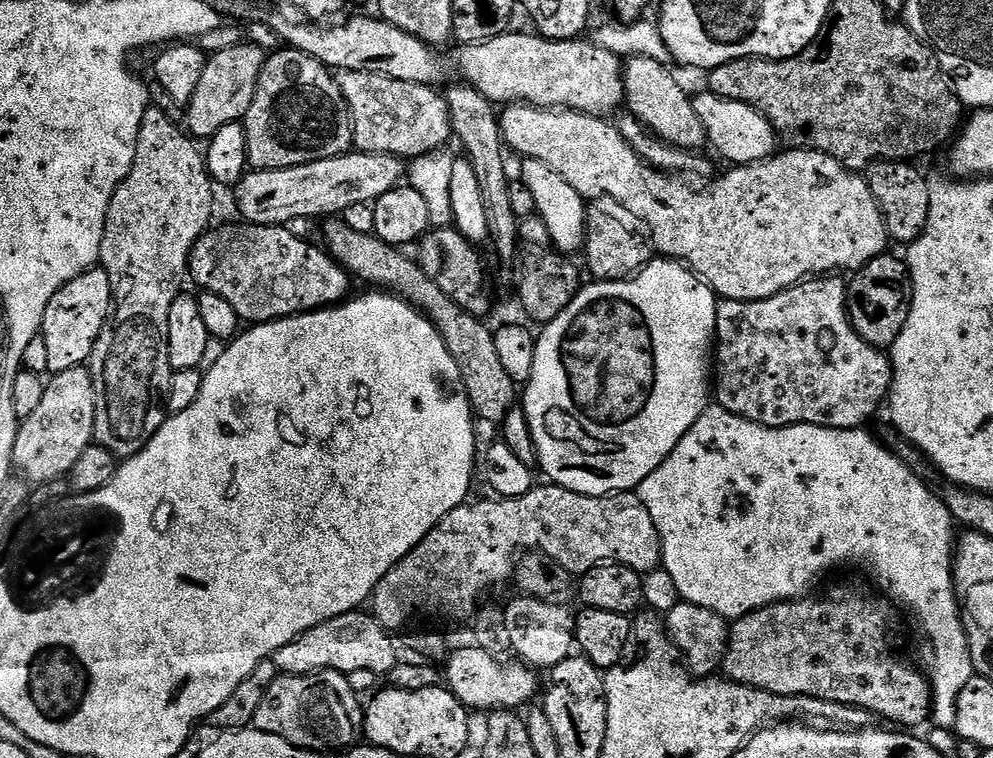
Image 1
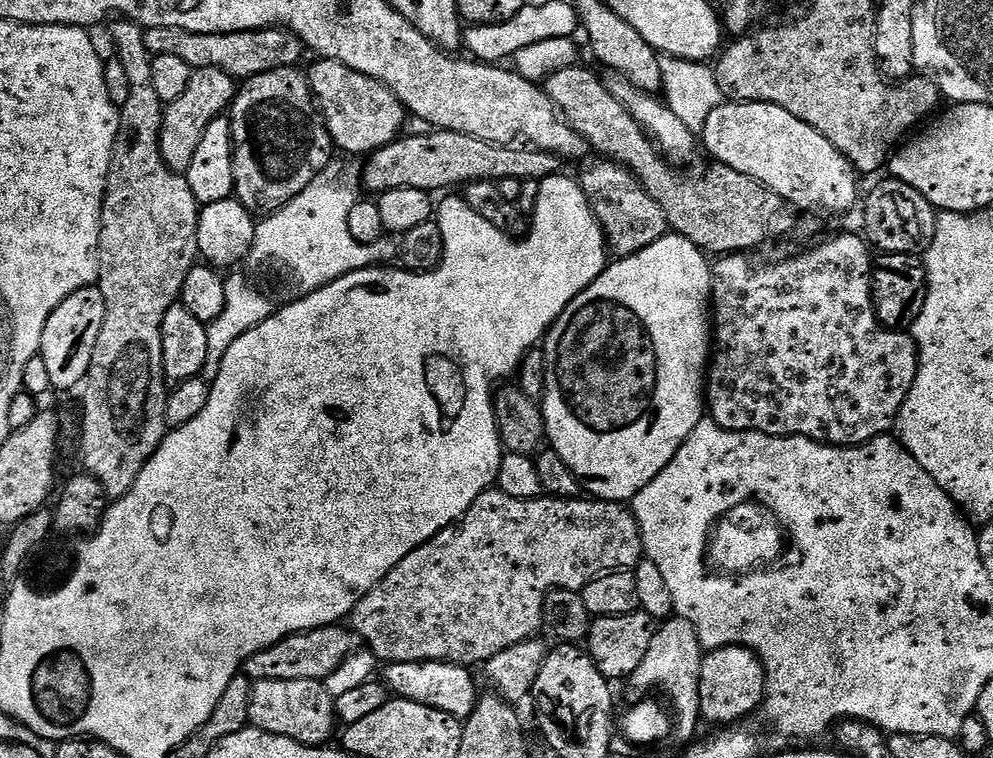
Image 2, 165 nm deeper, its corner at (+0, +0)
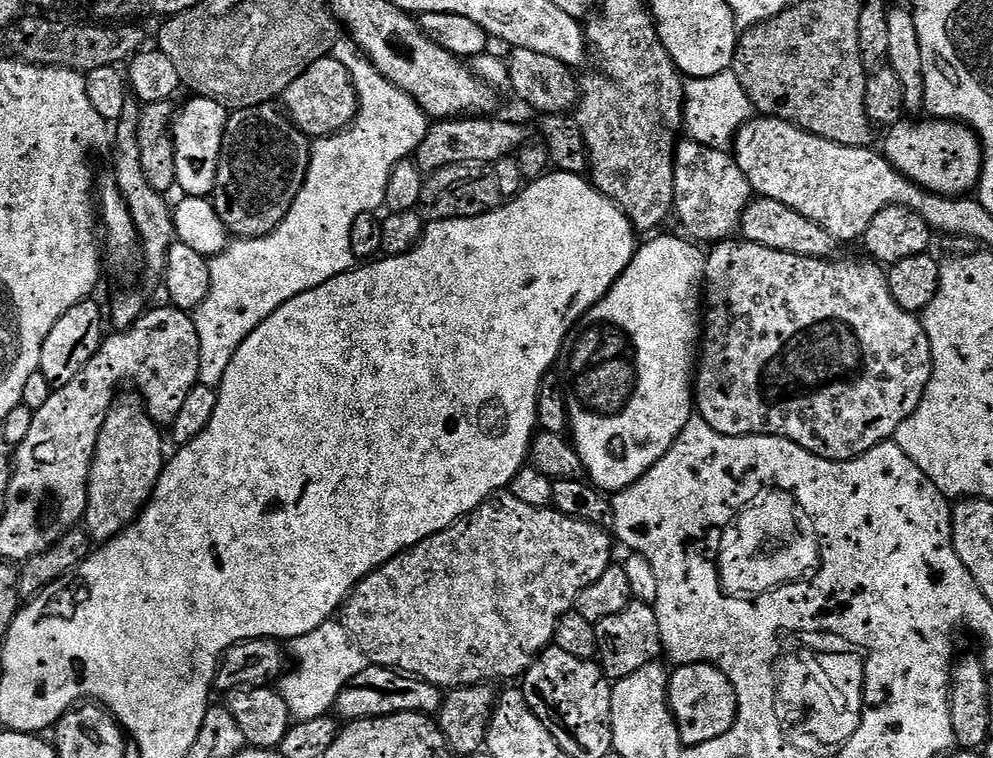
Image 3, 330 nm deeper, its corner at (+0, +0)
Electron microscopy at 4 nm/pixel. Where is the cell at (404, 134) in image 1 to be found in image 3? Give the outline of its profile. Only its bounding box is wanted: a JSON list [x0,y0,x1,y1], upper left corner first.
[282,55,356,138]

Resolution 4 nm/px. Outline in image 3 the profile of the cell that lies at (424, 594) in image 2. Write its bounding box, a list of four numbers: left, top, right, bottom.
[338,490,614,690]

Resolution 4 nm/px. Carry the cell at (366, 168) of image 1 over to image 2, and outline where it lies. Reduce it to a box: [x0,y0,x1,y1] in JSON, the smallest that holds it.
[364,130,562,194]

